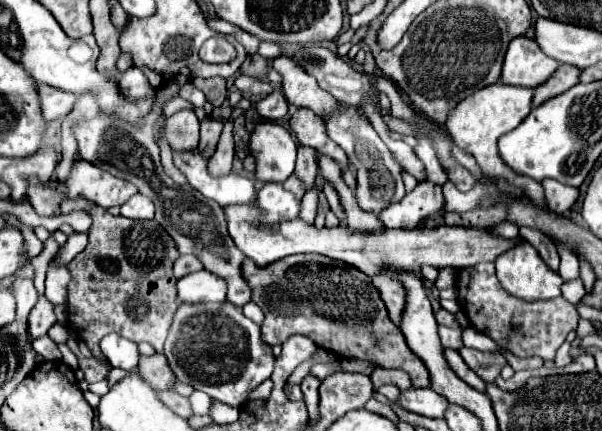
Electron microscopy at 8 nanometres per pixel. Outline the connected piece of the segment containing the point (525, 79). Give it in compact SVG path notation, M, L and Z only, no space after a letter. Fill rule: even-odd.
M517 36L507 48L501 68L501 82L537 88L539 84L543 84L543 80L551 76L551 72L555 72L555 66L559 66L559 62L539 52L535 40L527 36Z

